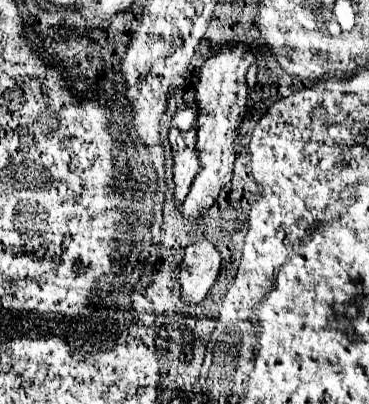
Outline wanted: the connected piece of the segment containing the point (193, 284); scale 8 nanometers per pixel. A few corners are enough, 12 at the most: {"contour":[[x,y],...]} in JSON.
{"contour":[[214,242],[186,248],[180,300],[198,306],[210,294],[222,266]]}

